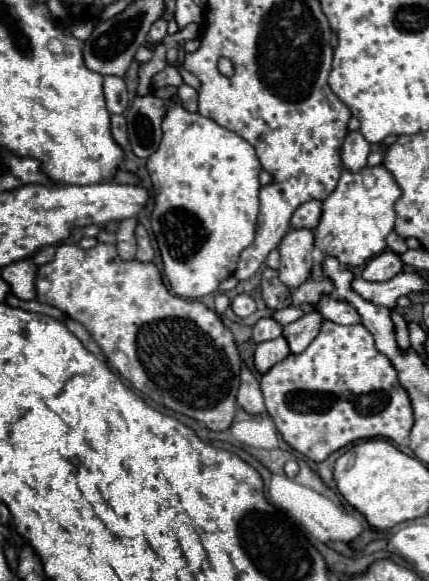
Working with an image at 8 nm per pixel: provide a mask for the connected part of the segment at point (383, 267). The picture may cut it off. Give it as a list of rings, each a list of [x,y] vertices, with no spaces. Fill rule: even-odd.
[[[384,251],[368,261],[362,277],[366,281],[388,281],[394,275],[398,275],[402,269],[404,269],[404,263],[402,263],[400,255],[394,251]]]

